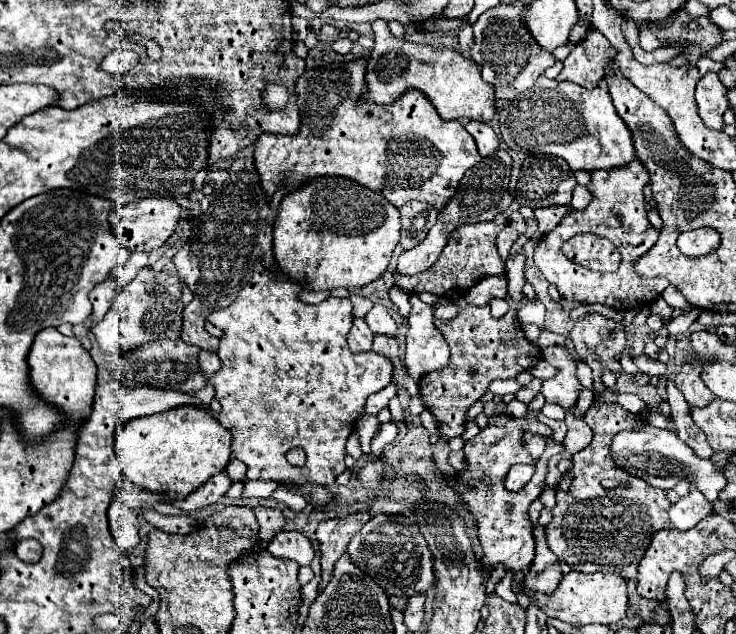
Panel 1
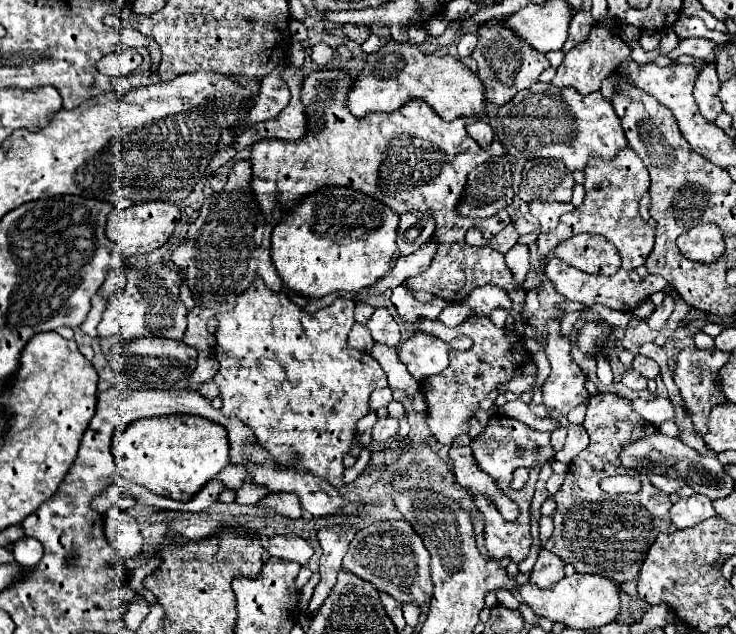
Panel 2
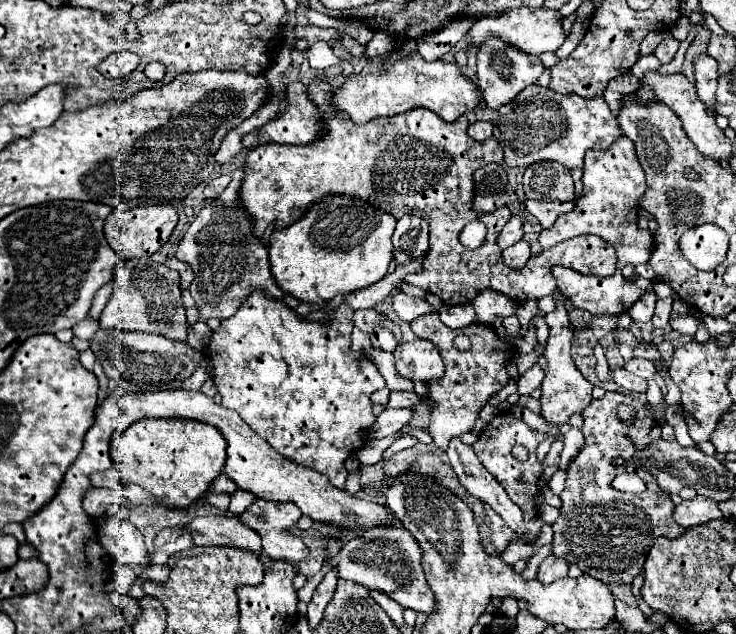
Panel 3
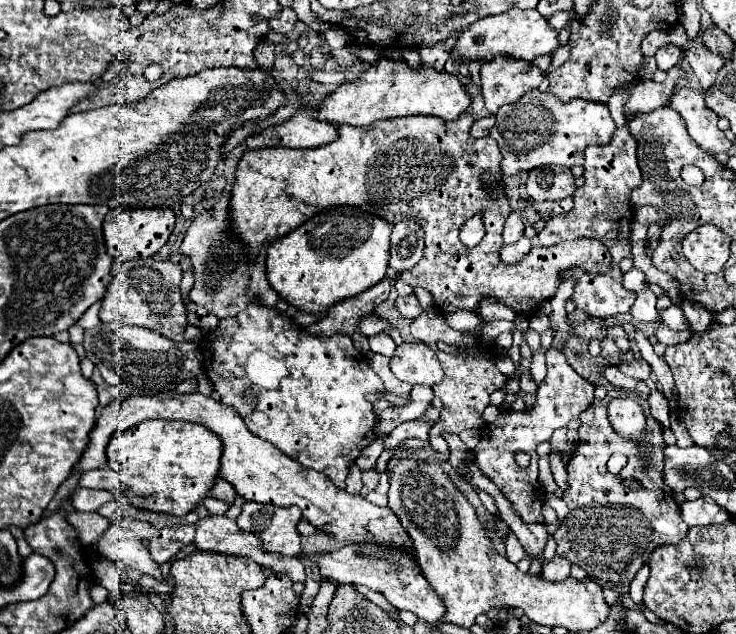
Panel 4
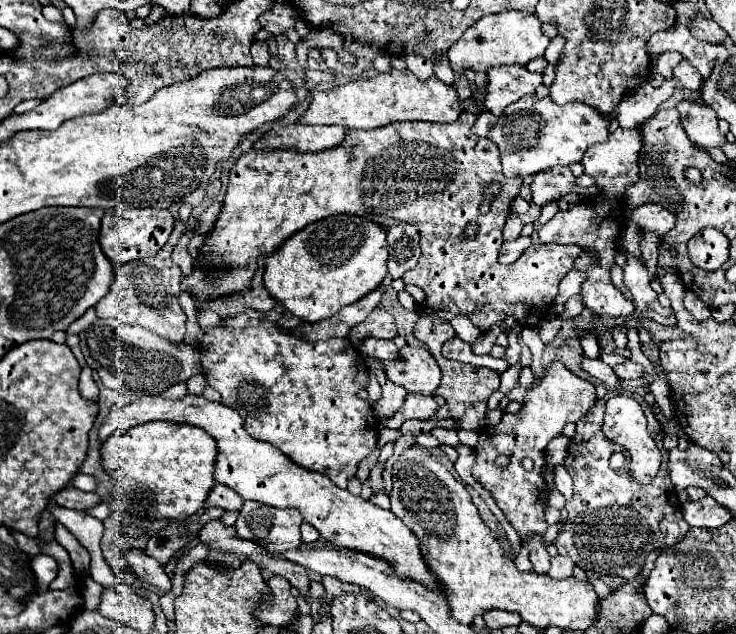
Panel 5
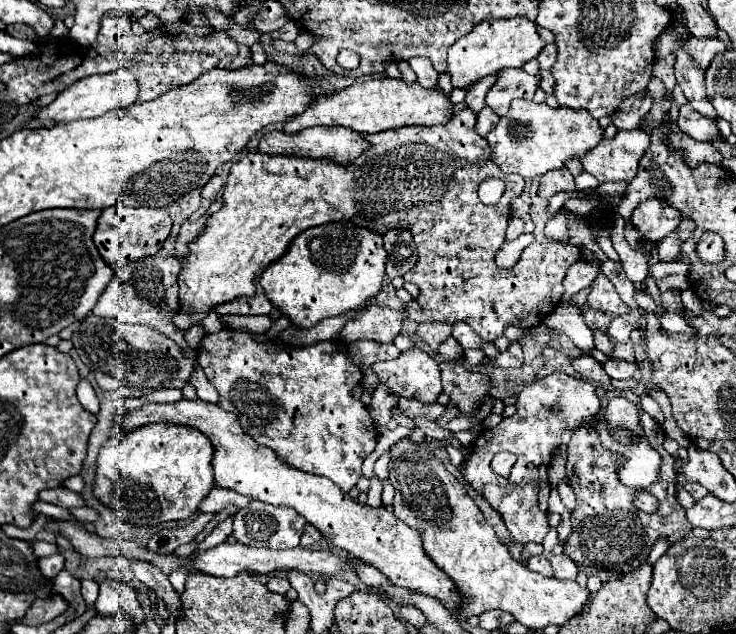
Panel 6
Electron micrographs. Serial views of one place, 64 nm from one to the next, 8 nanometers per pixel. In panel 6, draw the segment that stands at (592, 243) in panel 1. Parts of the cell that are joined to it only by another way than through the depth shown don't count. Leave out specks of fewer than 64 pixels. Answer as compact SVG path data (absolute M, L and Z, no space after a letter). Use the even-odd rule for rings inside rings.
M462 108L454 112L448 124L440 126L420 126L420 128L396 128L380 132L380 136L364 136L372 148L356 158L352 164L328 164L328 160L300 160L298 156L268 156L262 152L248 152L238 162L232 164L226 188L224 188L224 208L214 212L200 236L188 242L186 262L178 274L180 286L180 310L172 318L180 332L198 324L212 308L226 304L234 298L254 298L256 278L284 252L290 242L304 230L322 226L328 222L354 222L358 226L378 230L378 228L408 228L414 236L418 248L418 262L410 272L404 274L406 282L420 286L420 294L404 307L402 312L368 304L366 310L354 314L350 322L344 324L340 338L350 344L356 340L374 340L380 344L390 344L398 334L402 320L420 322L442 322L456 324L466 322L484 340L494 342L504 334L508 326L536 328L542 320L560 304L564 294L564 274L578 260L578 248L572 244L544 242L530 244L524 248L520 262L512 270L502 270L496 266L494 256L504 244L506 226L510 220L510 200L522 194L524 178L516 174L504 174L490 160L490 148L486 138L476 130L476 112ZM490 176L506 182L506 192L502 202L486 206L478 198L478 184Z

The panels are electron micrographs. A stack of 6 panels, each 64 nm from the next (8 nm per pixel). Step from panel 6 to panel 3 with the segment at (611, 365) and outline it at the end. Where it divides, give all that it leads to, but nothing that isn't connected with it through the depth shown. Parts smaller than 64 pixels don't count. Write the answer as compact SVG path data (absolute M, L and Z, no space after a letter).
M634 358L634 360L624 362L624 370L632 372L632 374L644 378L644 380L648 380L648 378L652 378L656 374L654 364L650 360L646 360L646 358Z

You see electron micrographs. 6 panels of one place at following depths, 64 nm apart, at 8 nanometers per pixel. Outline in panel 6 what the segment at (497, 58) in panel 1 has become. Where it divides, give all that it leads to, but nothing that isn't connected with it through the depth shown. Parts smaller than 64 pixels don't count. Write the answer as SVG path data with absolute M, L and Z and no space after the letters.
M508 68L498 74L498 82L488 90L486 104L498 114L504 116L514 98L532 100L538 88L538 76L530 76L520 68Z

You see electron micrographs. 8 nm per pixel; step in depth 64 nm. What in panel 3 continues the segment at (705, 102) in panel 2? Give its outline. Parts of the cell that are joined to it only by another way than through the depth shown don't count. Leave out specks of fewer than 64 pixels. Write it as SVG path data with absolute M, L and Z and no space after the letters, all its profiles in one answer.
M702 52L694 60L694 76L696 76L696 90L698 96L708 104L708 112L714 112L712 108L712 96L716 92L716 80L718 80L718 62Z

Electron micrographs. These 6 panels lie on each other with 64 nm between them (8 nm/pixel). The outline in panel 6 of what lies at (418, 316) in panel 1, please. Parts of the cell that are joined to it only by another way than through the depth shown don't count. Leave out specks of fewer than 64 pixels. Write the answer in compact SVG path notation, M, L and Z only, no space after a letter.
M410 348L400 352L396 360L390 362L376 362L370 366L370 370L378 376L378 382L388 386L390 394L400 396L400 398L412 398L422 404L434 404L438 396L442 394L442 382L440 382L440 368L438 362L422 352L420 348Z

